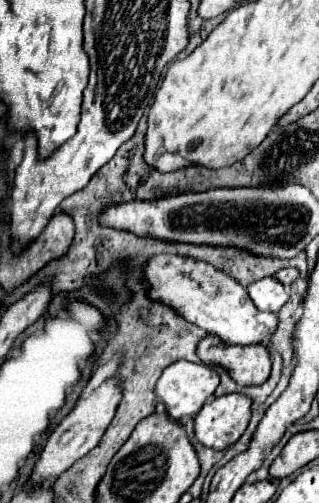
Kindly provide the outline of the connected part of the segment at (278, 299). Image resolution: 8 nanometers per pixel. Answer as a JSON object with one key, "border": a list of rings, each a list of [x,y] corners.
{"border":[[[265,277],[247,285],[247,293],[259,311],[271,313],[277,313],[289,299],[289,293],[275,277]]]}

